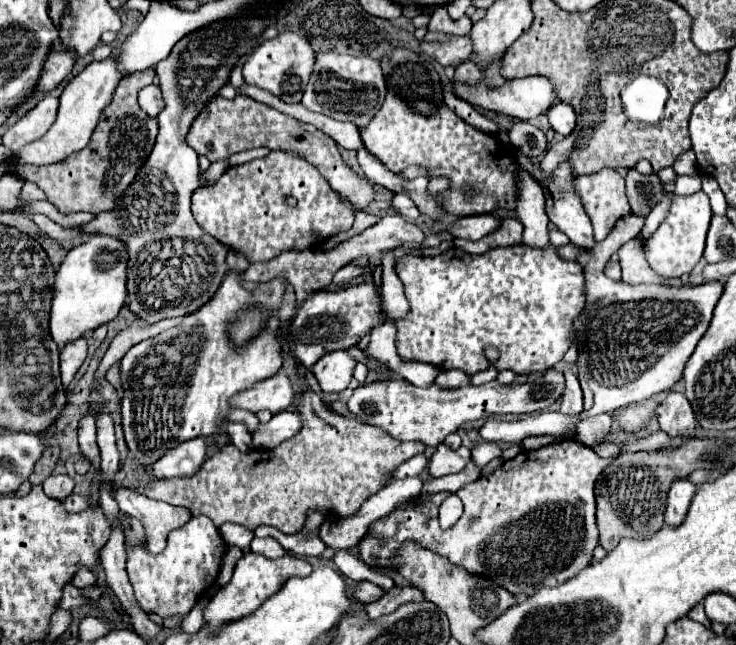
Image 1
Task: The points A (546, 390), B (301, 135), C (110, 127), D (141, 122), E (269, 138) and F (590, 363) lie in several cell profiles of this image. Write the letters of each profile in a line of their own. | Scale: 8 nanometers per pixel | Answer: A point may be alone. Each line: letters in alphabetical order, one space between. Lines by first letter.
A
B E
C D
F

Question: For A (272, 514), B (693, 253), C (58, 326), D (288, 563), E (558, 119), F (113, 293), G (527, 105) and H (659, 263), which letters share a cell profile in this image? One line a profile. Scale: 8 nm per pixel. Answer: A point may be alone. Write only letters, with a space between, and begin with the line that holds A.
A
B H
C F
D
E
G

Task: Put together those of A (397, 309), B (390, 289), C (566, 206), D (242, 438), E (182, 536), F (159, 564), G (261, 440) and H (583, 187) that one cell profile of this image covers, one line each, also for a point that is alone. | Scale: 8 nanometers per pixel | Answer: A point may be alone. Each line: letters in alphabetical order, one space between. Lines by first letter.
A B
C
D
E F
G
H

